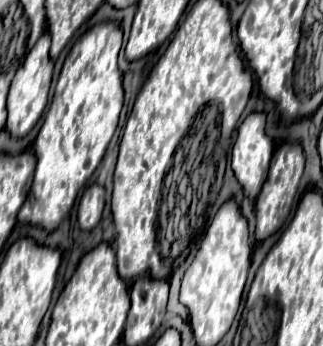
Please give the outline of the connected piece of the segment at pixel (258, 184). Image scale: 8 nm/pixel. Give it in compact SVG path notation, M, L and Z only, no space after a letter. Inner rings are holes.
M251 113L239 127L239 135L231 155L235 177L251 201L257 199L265 183L273 149L273 141L265 135L265 115Z

